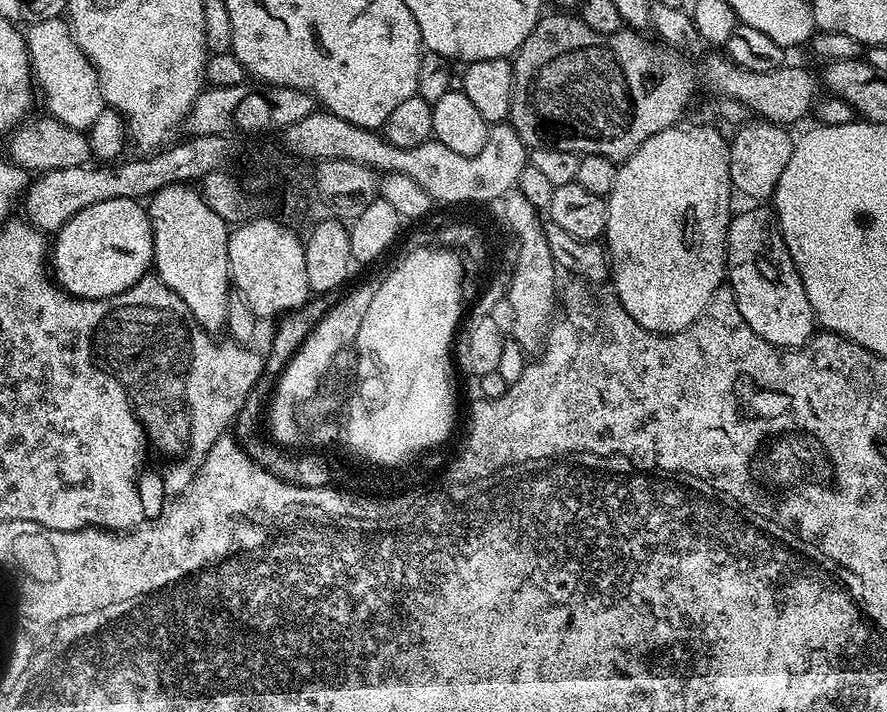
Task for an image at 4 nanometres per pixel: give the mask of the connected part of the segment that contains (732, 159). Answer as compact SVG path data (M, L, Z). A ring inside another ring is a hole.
M759 118L745 122L735 129L730 136L728 145L728 173L733 189L744 196L749 196L749 201L764 202L776 191L778 178L782 170L786 170L786 162L790 162L794 136L791 136L787 127L770 124L767 120Z

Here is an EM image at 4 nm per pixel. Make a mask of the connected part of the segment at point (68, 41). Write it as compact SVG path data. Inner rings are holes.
M57 18L29 24L26 28L28 59L32 62L35 87L44 95L47 115L78 132L88 130L106 109L98 74L74 42L67 19ZM28 31L28 32L27 32Z

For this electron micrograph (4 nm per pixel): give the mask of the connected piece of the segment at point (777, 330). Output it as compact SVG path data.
M748 206L745 212L737 211L728 221L728 250L726 253L726 284L732 289L746 326L766 342L781 350L798 350L814 335L814 317L810 298L802 286L802 278L790 258L790 250L780 233L776 213L768 206Z

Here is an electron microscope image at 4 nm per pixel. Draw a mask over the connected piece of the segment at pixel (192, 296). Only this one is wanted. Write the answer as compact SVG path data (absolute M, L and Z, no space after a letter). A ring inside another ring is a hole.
M171 184L158 190L147 201L148 221L152 223L155 275L190 310L209 334L223 333L228 322L228 233L230 224L207 205L195 187Z

